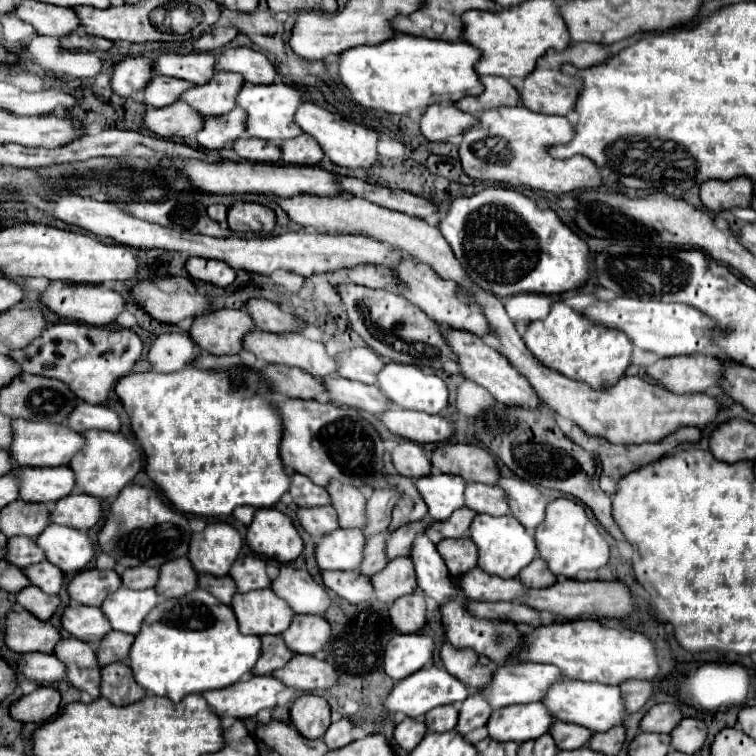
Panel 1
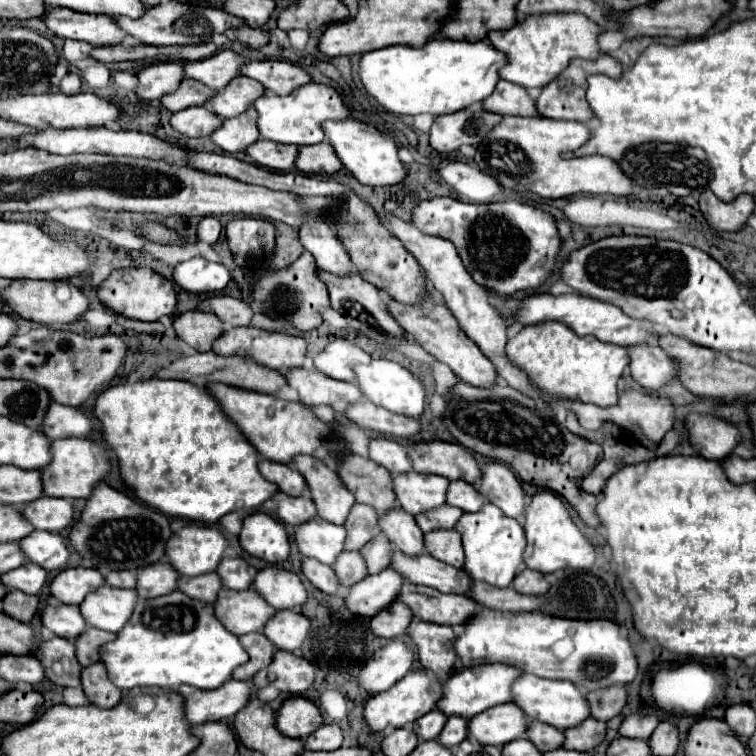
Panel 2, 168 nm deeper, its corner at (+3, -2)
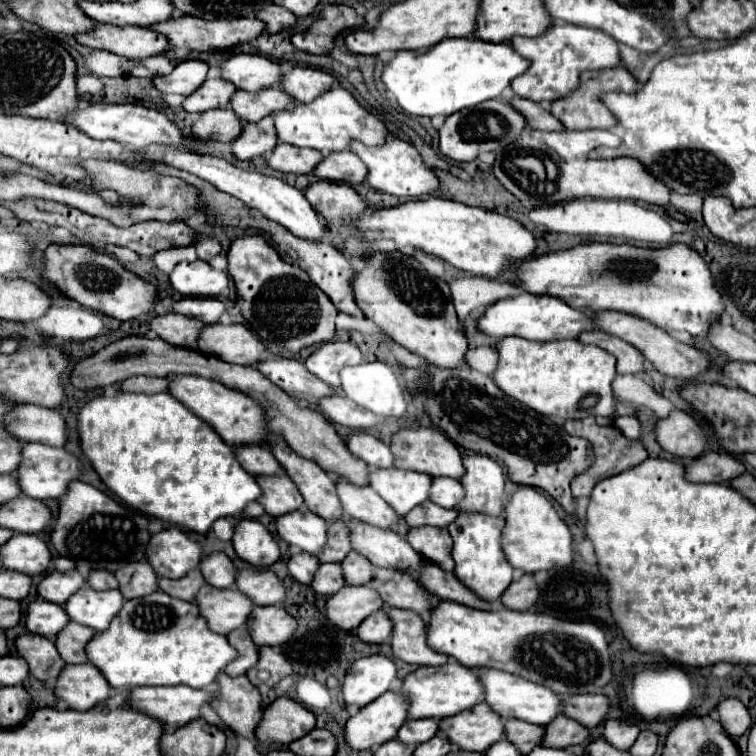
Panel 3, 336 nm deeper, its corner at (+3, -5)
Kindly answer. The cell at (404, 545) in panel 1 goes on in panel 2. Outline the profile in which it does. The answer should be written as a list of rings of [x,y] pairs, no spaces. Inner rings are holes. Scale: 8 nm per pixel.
[[[378,534],[370,544],[362,548],[362,556],[366,556],[366,564],[370,568],[370,574],[382,572],[390,566],[392,560],[392,542],[386,534]]]

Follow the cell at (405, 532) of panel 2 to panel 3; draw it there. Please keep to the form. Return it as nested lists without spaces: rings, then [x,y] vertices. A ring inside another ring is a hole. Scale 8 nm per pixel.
[[[338,479],[336,489],[346,515],[382,529],[392,529],[396,525],[396,511],[392,511],[390,505],[382,501],[374,489],[358,487],[348,479]]]

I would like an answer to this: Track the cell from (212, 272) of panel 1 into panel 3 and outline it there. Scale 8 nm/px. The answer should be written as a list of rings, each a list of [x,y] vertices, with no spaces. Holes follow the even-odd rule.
[[[196,259],[192,263],[178,263],[170,273],[170,283],[186,297],[216,297],[228,289],[228,275]]]

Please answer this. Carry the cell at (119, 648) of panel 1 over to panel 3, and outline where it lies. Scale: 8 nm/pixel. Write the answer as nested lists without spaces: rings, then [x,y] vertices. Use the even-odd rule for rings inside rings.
[[[68,623],[58,635],[56,635],[56,649],[64,663],[86,663],[86,643],[94,637],[94,629],[84,627],[80,623]]]

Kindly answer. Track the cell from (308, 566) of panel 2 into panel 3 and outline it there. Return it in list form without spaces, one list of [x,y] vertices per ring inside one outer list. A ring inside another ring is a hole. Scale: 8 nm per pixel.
[[[296,551],[290,559],[288,559],[288,571],[290,571],[290,575],[296,579],[296,581],[300,581],[300,583],[304,583],[304,585],[308,585],[310,583],[310,579],[314,577],[314,571],[318,569],[318,559],[316,559],[316,555],[310,555],[310,553],[304,553],[304,551]]]

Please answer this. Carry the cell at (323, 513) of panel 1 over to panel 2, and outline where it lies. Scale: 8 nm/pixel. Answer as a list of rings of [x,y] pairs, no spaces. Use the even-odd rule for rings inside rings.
[[[282,492],[276,494],[278,498],[278,516],[282,522],[298,528],[304,522],[312,520],[318,512],[316,512],[316,504],[312,502],[310,496],[300,496],[300,498],[292,498],[286,496]]]

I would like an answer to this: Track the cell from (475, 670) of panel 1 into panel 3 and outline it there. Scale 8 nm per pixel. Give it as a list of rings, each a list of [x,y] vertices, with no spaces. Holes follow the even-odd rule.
[[[384,605],[382,611],[394,623],[392,627],[392,653],[396,659],[414,665],[442,665],[446,657],[426,645],[426,623],[418,613]]]

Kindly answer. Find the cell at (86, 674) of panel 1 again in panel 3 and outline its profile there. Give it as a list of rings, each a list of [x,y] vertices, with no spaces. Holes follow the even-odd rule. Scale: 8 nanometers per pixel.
[[[20,635],[14,641],[18,655],[28,663],[30,675],[34,675],[40,681],[54,683],[58,675],[62,673],[62,657],[58,655],[58,649],[54,641],[42,637],[42,635]]]

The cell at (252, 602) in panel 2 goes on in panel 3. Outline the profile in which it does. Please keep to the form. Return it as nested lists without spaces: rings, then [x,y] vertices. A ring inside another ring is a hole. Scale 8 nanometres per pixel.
[[[204,583],[196,599],[196,607],[210,625],[210,631],[218,635],[228,635],[230,631],[248,623],[254,603],[238,589],[216,589]]]

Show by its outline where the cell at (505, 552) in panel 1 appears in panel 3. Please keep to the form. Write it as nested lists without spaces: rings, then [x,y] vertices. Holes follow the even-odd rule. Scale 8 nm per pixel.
[[[460,513],[456,521],[450,523],[448,531],[454,541],[452,545],[452,559],[456,563],[454,575],[474,593],[478,593],[480,599],[496,601],[504,593],[504,589],[512,583],[512,567],[506,563],[506,557],[502,555],[500,537],[502,537],[504,517],[490,517],[490,515],[466,515]]]

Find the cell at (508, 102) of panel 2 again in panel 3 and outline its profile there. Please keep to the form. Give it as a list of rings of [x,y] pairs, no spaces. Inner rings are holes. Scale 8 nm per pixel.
[[[514,97],[512,107],[518,107],[518,111],[522,111],[522,115],[526,115],[526,121],[532,129],[564,131],[564,125],[558,123],[558,119],[546,107],[542,107],[540,103],[534,103],[534,101],[522,99],[522,97]]]

